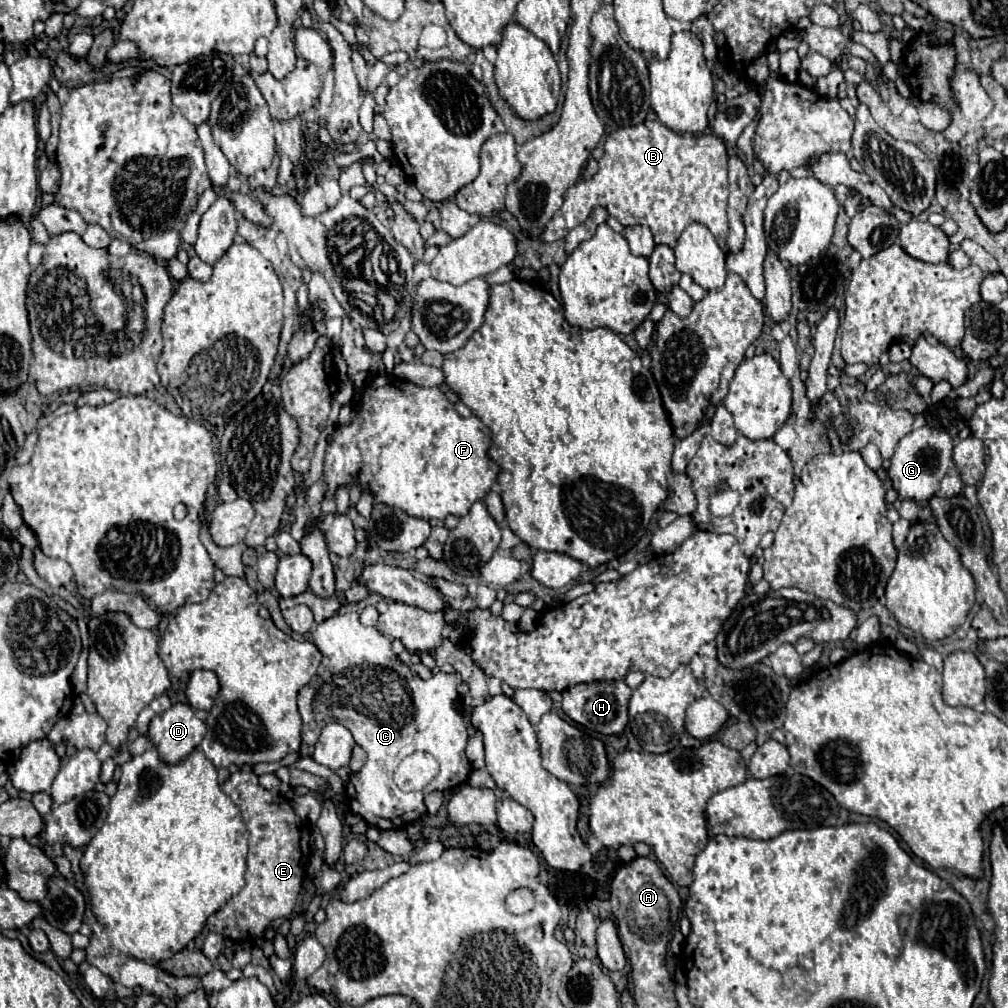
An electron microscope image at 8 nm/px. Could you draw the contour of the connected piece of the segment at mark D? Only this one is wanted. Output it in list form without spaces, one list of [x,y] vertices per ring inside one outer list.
[[[175,704],[167,712],[155,714],[147,734],[163,762],[179,764],[201,744],[205,730],[189,704]]]

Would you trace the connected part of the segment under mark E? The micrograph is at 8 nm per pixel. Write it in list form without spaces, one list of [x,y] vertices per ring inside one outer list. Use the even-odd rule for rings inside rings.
[[[239,770],[229,776],[221,790],[233,800],[241,810],[243,822],[249,830],[249,854],[247,854],[247,872],[245,888],[233,896],[225,908],[215,912],[207,920],[209,932],[221,934],[231,940],[239,940],[239,934],[259,936],[269,922],[289,916],[293,912],[297,894],[307,877],[307,867],[312,850],[310,848],[310,831],[304,828],[300,820],[297,828],[297,816],[289,802],[283,796],[275,796],[269,790],[261,788],[257,776],[249,770]]]

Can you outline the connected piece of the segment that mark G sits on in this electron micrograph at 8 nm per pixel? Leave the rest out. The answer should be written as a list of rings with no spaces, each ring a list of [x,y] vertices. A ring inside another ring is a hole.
[[[923,426],[919,430],[909,432],[899,440],[895,446],[895,454],[891,458],[889,466],[889,478],[893,482],[893,488],[901,498],[911,498],[919,504],[927,504],[933,496],[955,496],[961,490],[961,478],[959,470],[953,464],[951,450],[953,450],[953,438],[947,432]]]

